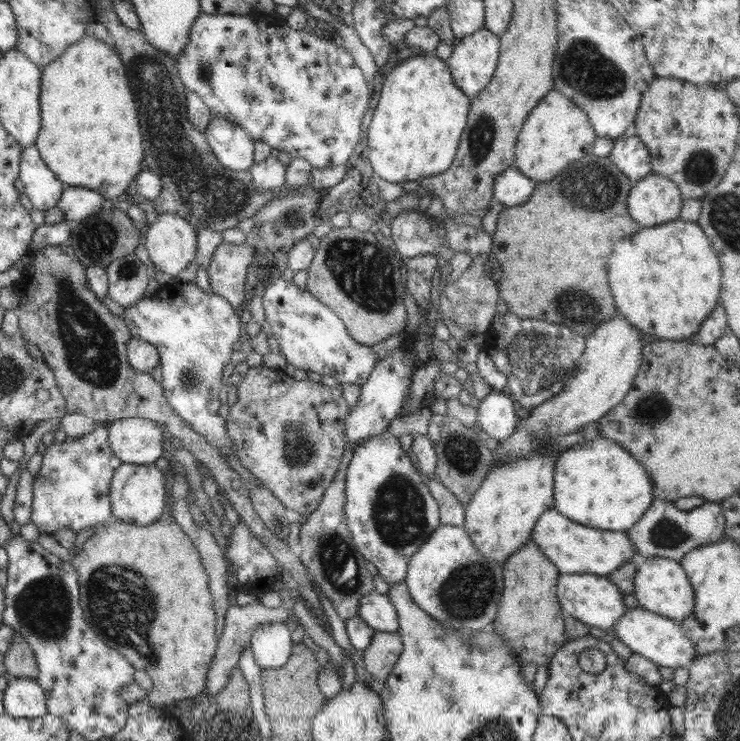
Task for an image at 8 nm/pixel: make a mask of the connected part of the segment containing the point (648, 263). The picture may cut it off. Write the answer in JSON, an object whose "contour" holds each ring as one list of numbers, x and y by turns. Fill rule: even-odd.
{"contour":[[681,219,654,227,642,227,628,238,614,242,614,250,608,258,608,284,618,314,643,334,652,334,660,341,678,341,696,334,704,319,720,303,722,269,718,255,710,246,710,241,697,223]]}

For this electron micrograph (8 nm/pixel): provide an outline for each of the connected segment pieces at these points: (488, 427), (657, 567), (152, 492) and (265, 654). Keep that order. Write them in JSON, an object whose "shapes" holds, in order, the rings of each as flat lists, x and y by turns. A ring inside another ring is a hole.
{"shapes":[[[504,391,489,392,477,409,477,421,486,436,496,443,504,442,514,436,514,429,519,423,514,409,514,400,506,397]],[[648,557,637,561,634,592,630,600,634,605,676,621,691,617,695,607,694,589,683,566,675,560,662,557]],[[121,463,113,474,109,499,113,519,138,526,152,524,162,514,167,499,162,471,155,464]],[[264,623,254,629,250,640,253,658,264,670,282,668,293,650,292,627,282,623]]]}

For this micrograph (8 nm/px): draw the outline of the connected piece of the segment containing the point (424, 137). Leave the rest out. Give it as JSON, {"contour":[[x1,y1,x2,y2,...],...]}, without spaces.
{"contour":[[429,55,428,58,408,58,396,66,382,88,380,104,376,105,368,126,368,160,377,176,390,183,411,187,422,178,441,174,448,170,458,152,460,137,466,128,471,98,468,98,452,80,446,61]]}

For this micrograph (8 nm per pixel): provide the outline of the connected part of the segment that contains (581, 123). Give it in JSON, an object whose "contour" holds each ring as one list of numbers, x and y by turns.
{"contour":[[553,88,526,117,515,144,514,166,534,183,546,183,570,164,590,154,596,137,586,113,575,102]]}

